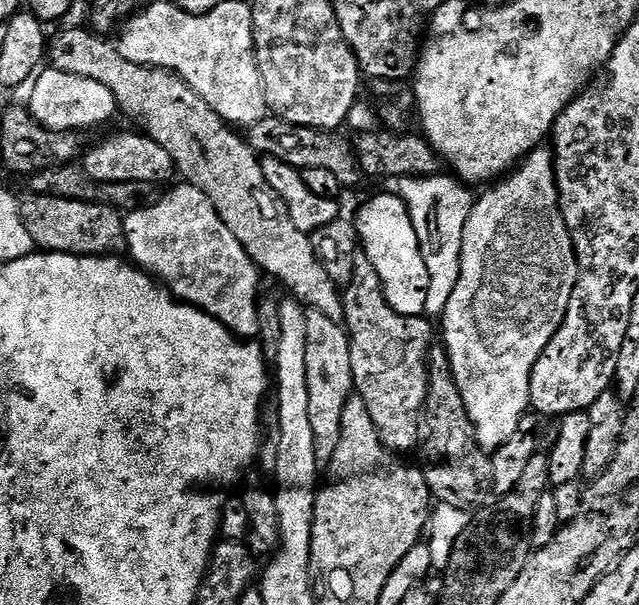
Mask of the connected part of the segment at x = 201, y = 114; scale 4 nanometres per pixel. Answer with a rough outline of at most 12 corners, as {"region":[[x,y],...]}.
{"region":[[84,25],[51,70],[96,79],[265,276],[343,324],[341,288],[261,156],[180,75]]}

